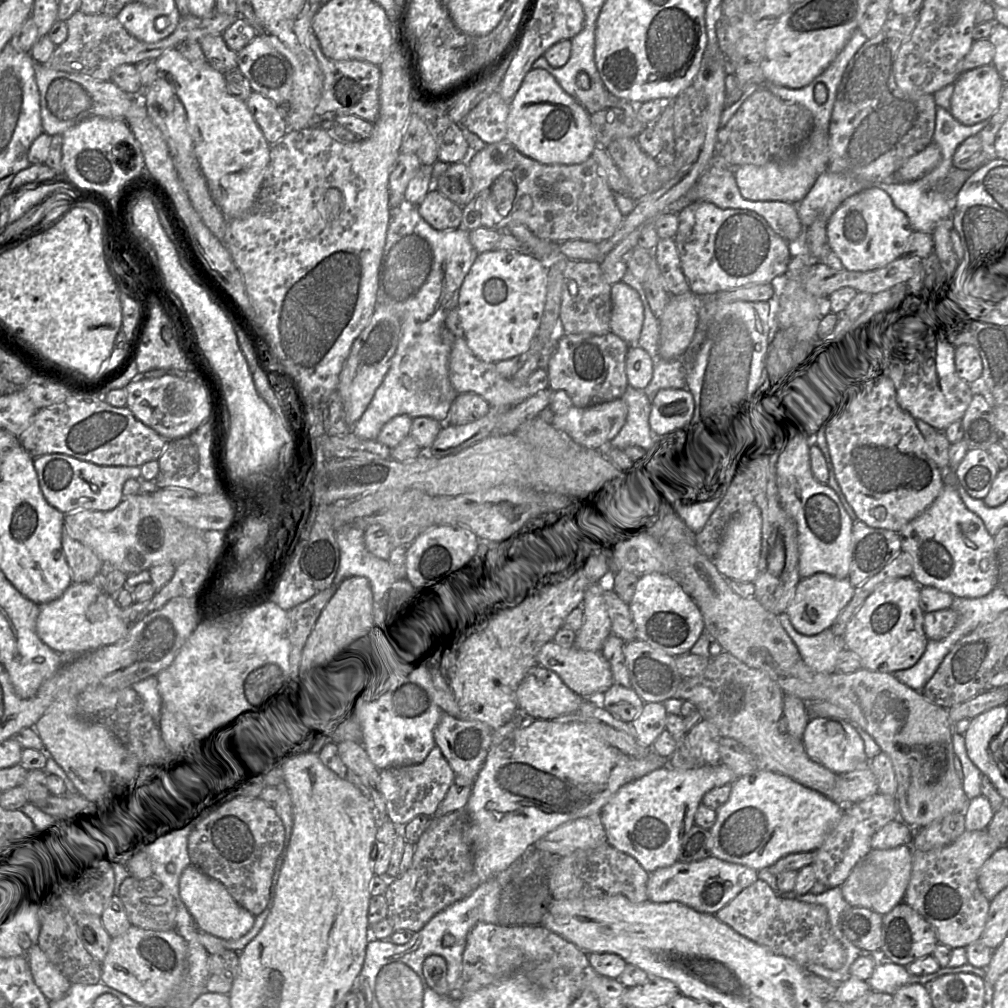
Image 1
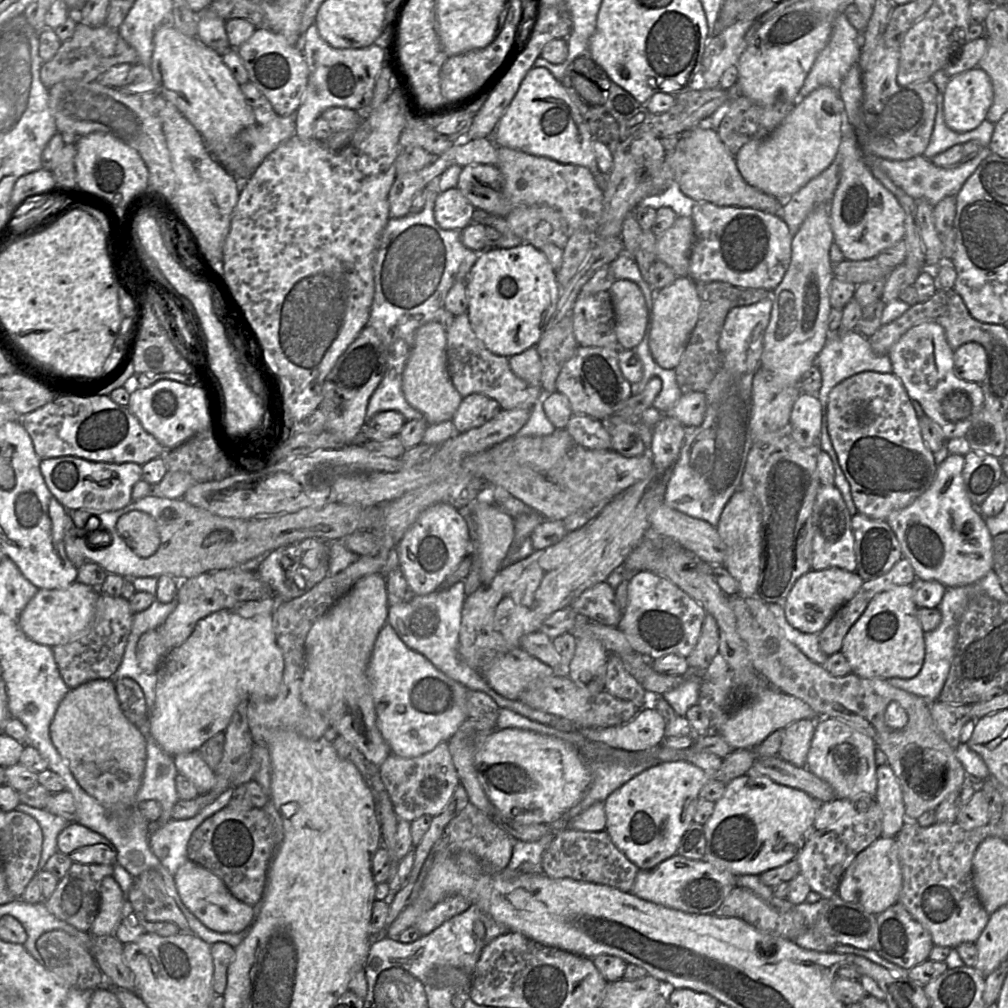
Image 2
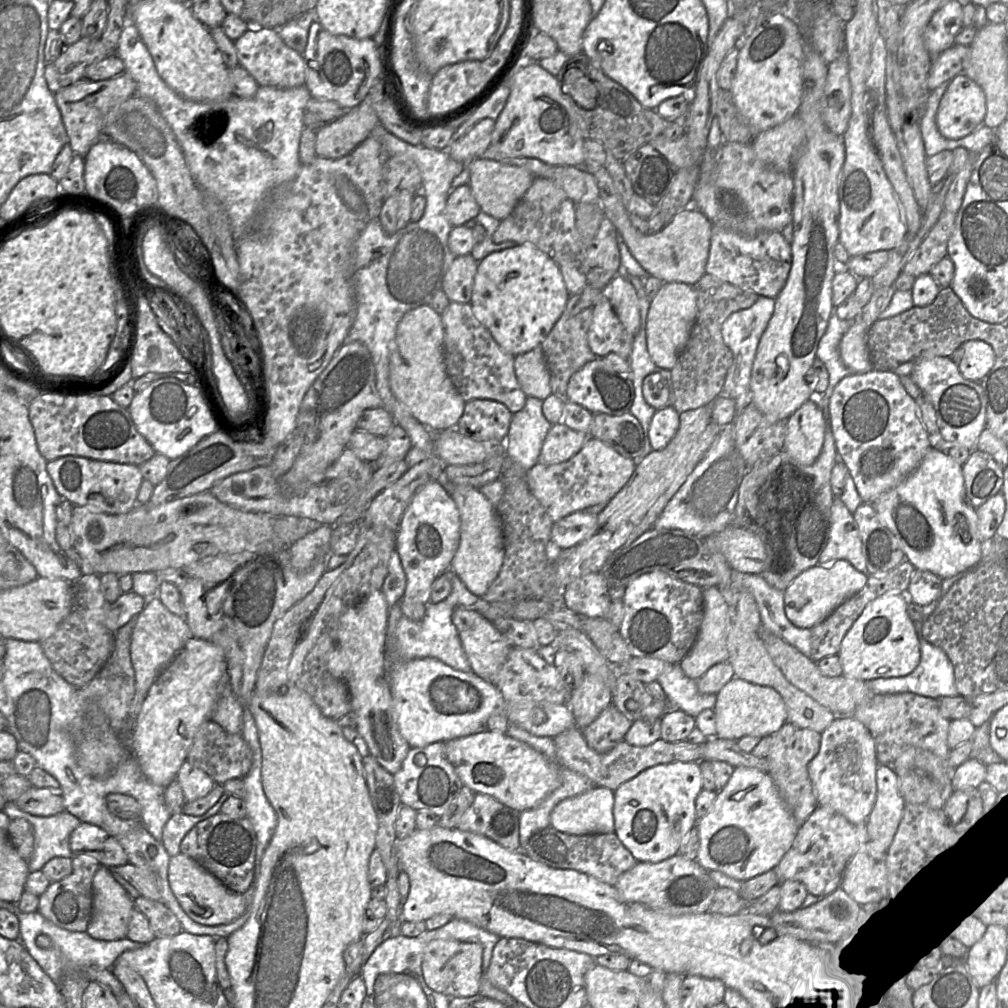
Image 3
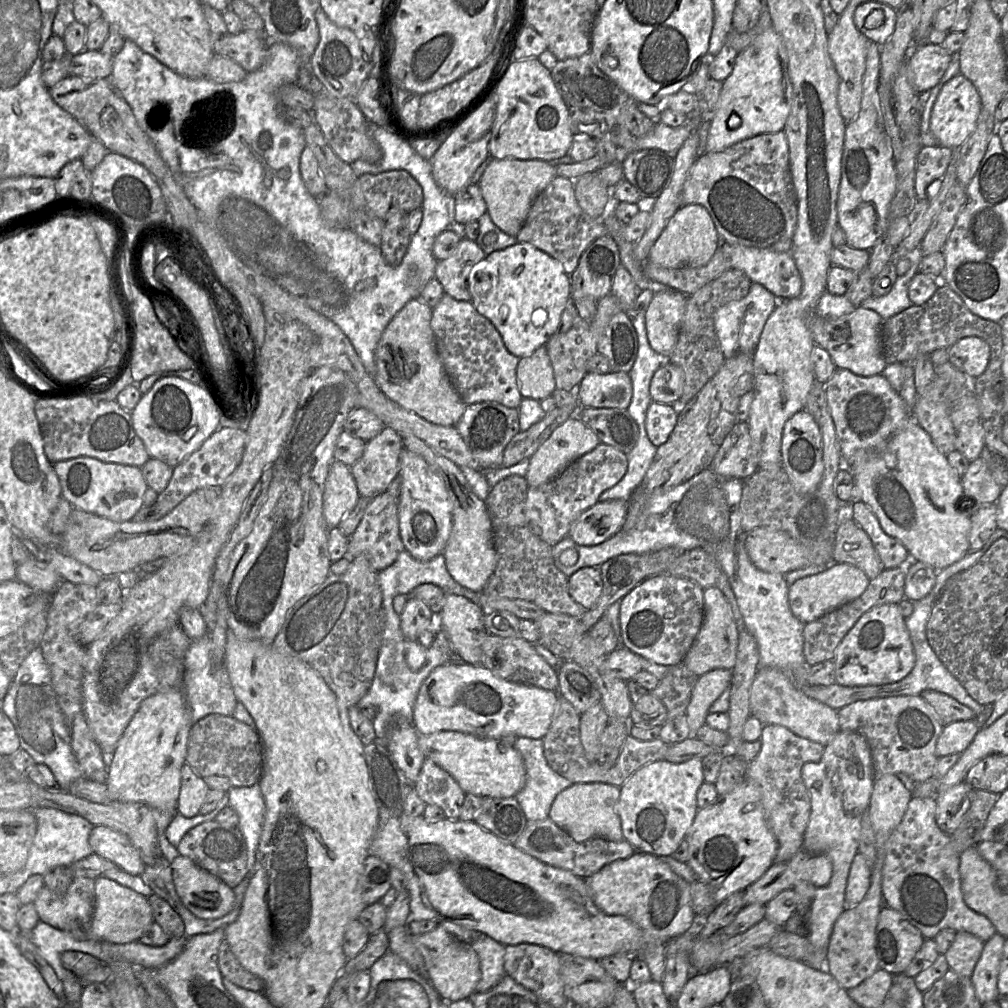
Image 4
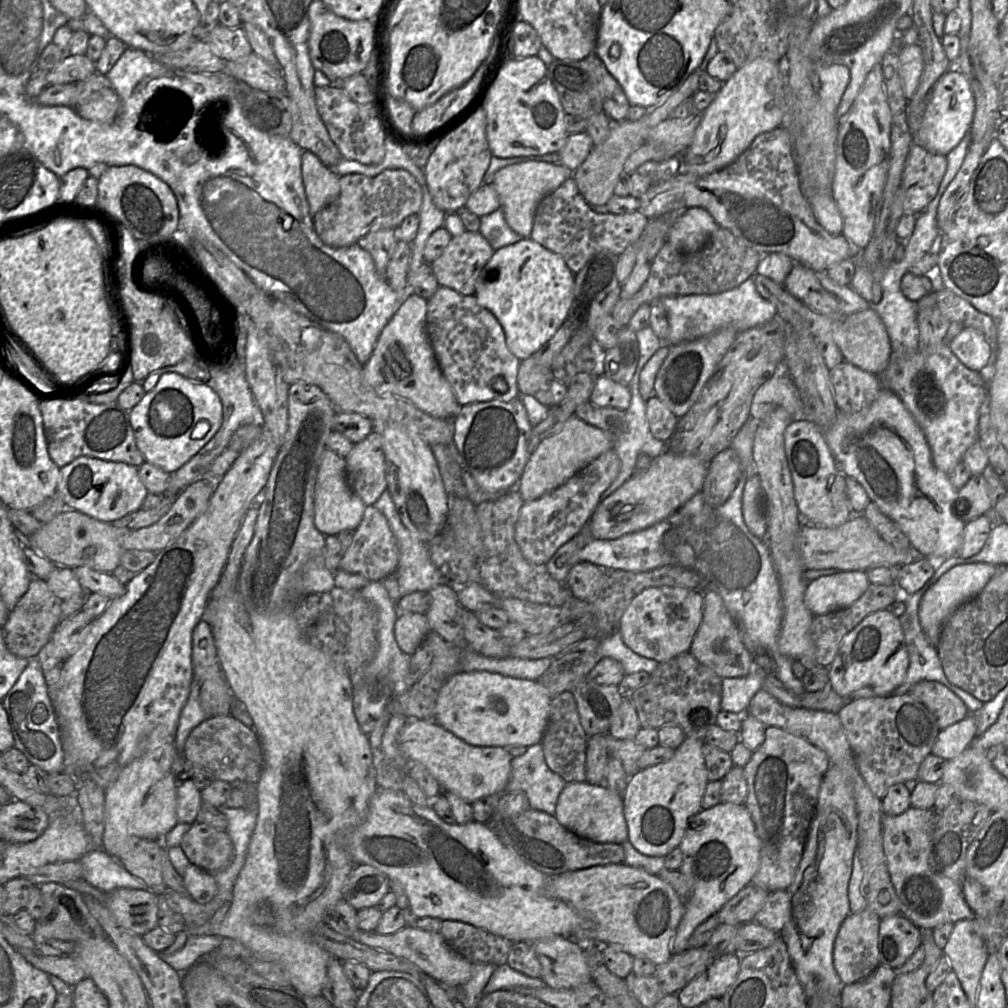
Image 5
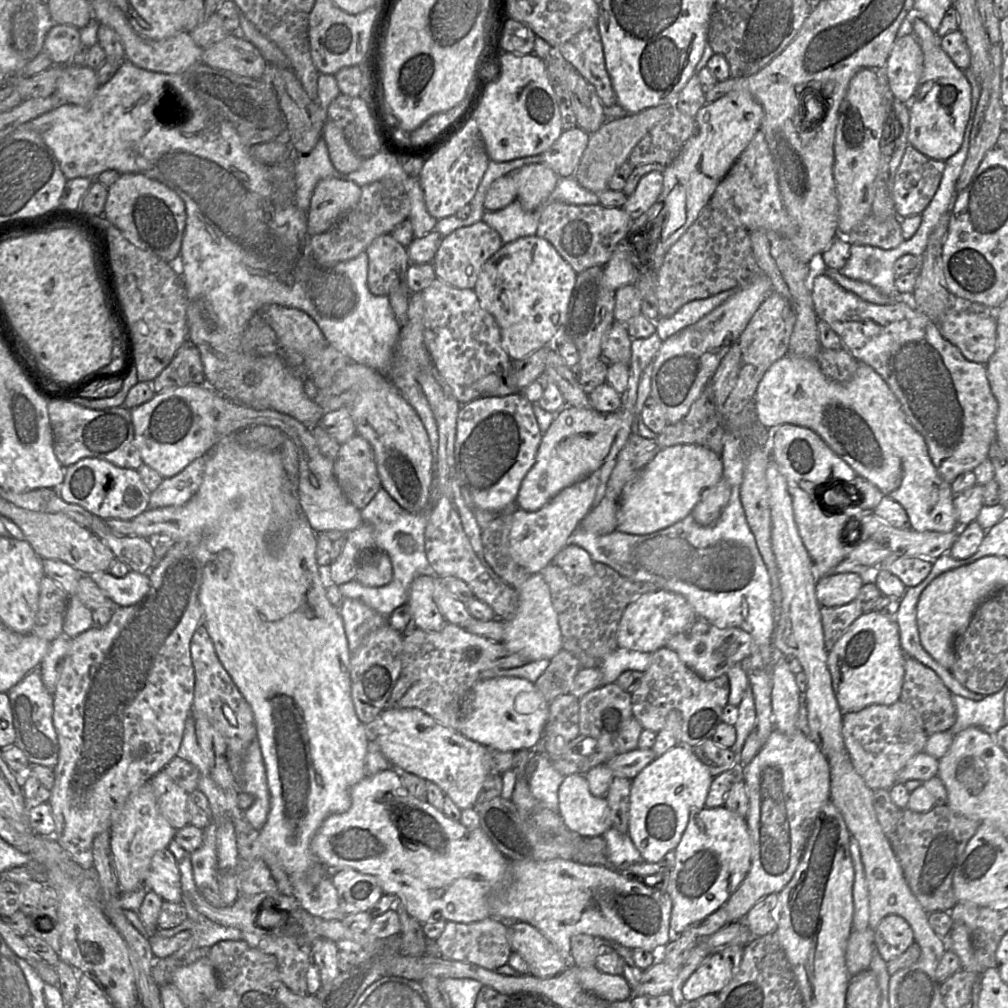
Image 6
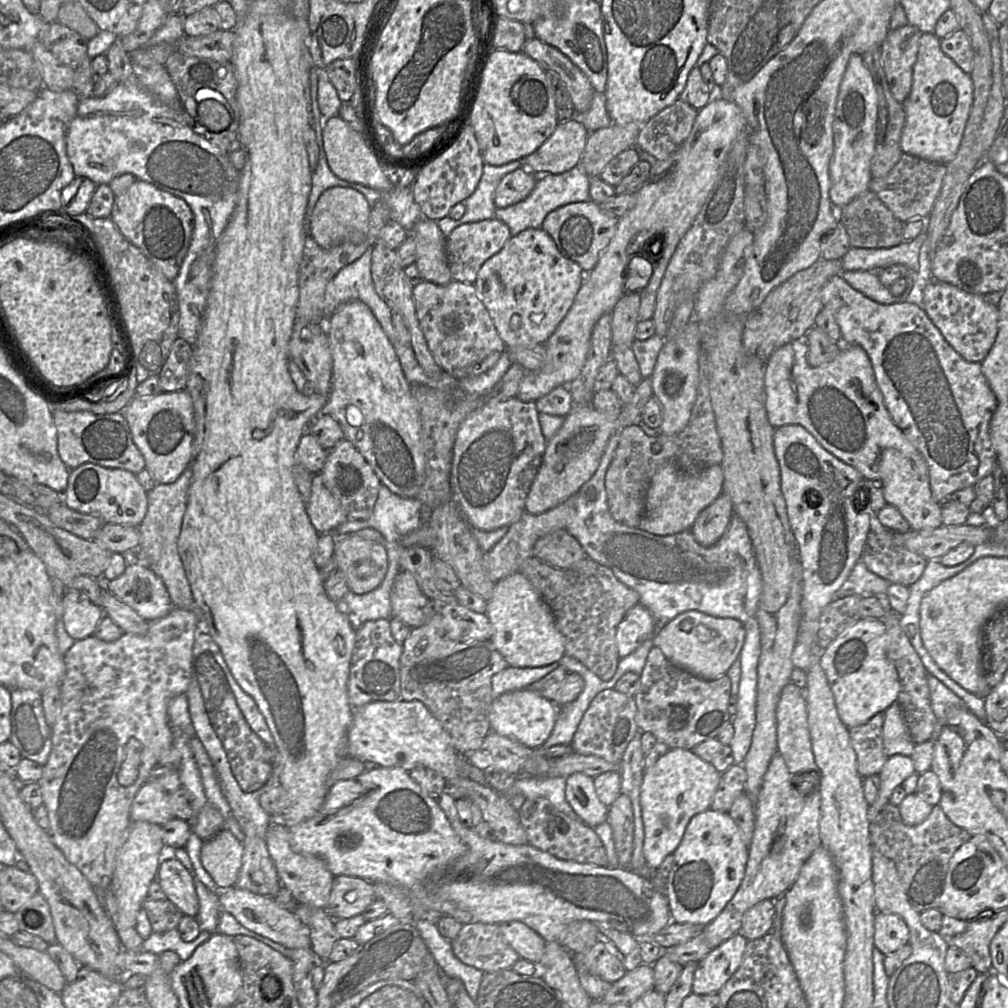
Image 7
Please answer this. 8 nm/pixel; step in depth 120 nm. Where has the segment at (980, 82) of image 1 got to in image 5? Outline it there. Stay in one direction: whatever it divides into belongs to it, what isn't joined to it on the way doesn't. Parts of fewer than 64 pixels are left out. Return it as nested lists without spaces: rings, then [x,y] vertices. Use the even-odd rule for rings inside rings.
[[[950,68],[936,82],[926,105],[914,143],[934,154],[947,155],[969,132],[975,114],[975,98],[967,77],[957,68]]]

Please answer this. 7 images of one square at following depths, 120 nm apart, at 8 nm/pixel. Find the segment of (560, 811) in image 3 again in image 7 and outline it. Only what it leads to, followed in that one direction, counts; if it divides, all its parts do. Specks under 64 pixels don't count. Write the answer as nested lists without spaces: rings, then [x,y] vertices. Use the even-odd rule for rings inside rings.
[[[574,773],[566,778],[565,798],[581,821],[591,828],[607,821],[608,807],[597,797],[593,778]]]

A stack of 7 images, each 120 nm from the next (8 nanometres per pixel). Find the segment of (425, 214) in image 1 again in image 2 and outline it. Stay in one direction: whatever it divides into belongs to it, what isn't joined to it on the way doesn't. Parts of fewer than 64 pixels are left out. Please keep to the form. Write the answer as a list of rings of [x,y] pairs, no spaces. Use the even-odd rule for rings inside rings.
[[[458,188],[440,192],[434,206],[434,218],[444,230],[461,231],[473,222],[475,207]]]

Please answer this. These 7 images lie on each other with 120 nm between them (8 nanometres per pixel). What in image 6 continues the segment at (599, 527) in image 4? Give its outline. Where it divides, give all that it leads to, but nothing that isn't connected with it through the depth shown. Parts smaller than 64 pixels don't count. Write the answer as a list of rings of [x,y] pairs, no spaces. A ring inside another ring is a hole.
[[[681,444],[668,447],[628,481],[621,492],[616,530],[644,535],[667,528],[691,514],[704,490],[723,478],[723,462],[711,449]]]

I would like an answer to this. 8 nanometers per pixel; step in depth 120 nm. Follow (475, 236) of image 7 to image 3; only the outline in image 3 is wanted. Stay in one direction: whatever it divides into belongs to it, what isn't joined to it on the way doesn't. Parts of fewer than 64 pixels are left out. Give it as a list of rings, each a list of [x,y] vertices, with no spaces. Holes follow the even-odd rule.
[[[471,254],[458,256],[445,273],[442,290],[450,302],[470,303],[478,261]]]

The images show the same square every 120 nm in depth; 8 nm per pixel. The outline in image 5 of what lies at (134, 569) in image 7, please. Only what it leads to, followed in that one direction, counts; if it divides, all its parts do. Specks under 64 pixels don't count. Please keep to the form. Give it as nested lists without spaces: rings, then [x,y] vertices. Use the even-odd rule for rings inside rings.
[[[84,566],[72,569],[81,586],[88,593],[96,592],[116,598],[126,592],[126,585],[120,583],[112,573],[100,572]]]

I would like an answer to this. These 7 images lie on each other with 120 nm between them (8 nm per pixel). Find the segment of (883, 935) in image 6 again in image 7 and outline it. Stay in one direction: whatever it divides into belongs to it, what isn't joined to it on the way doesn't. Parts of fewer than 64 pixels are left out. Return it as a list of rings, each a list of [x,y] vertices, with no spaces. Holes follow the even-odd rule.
[[[876,912],[874,945],[884,955],[892,954],[909,943],[910,931],[897,914]]]

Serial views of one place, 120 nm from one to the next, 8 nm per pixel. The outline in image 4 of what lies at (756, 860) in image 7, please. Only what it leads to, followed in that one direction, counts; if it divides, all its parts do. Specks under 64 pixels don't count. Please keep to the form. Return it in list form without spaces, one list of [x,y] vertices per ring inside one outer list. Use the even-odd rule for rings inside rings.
[[[777,724],[764,725],[760,741],[760,752],[747,763],[745,774],[761,789],[765,818],[778,843],[774,863],[780,863],[791,859],[803,849],[804,833],[811,814],[811,801],[801,770],[806,763],[818,762],[825,746]]]

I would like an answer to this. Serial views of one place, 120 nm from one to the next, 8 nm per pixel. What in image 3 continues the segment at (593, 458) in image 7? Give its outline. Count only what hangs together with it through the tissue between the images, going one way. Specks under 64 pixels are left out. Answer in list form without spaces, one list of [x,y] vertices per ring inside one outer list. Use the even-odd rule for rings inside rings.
[[[563,422],[553,424],[542,445],[538,462],[552,465],[569,460],[581,450],[588,437],[591,436],[575,431]]]

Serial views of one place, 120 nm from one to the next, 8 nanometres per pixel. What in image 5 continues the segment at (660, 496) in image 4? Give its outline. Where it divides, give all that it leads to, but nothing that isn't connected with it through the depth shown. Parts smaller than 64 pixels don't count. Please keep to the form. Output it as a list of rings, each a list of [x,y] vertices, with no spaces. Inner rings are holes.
[[[750,417],[731,442],[730,447],[734,449],[740,459],[742,475],[735,489],[722,505],[712,506],[708,504],[701,490],[670,516],[643,530],[627,533],[615,539],[594,539],[580,549],[577,549],[576,544],[579,537],[577,533],[553,554],[547,562],[546,567],[553,579],[563,583],[565,583],[573,565],[582,561],[588,561],[597,566],[602,565],[610,569],[633,572],[644,572],[664,565],[679,565],[693,570],[702,579],[702,589],[700,590],[702,594],[705,591],[717,592],[722,597],[732,618],[746,635],[750,637],[754,645],[757,646],[757,650],[764,652],[772,659],[773,668],[770,673],[777,677],[788,690],[796,694],[801,694],[806,690],[801,679],[796,677],[792,671],[793,658],[782,654],[778,649],[778,636],[784,616],[784,606],[771,554],[766,541],[756,537],[748,529],[742,513],[744,486],[747,479],[755,473],[753,444],[759,423],[760,421]],[[563,554],[569,554],[569,559],[563,566],[557,566],[556,559]]]

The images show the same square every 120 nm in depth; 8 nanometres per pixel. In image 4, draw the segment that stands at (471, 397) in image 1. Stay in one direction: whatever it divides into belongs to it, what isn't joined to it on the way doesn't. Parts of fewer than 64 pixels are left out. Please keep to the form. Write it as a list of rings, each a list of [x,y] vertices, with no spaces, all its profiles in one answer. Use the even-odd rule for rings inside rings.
[[[481,402],[470,404],[455,426],[470,449],[474,465],[485,472],[501,467],[503,452],[510,440],[520,432],[519,412],[517,408],[509,408],[498,402]]]

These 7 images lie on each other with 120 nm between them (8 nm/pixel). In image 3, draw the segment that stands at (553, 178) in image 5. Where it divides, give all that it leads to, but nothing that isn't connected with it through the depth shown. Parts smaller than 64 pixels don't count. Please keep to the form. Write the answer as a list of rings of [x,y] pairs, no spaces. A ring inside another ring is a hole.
[[[476,158],[467,163],[466,167],[470,174],[468,185],[481,211],[500,221],[511,214],[535,179],[524,168],[491,159]]]

